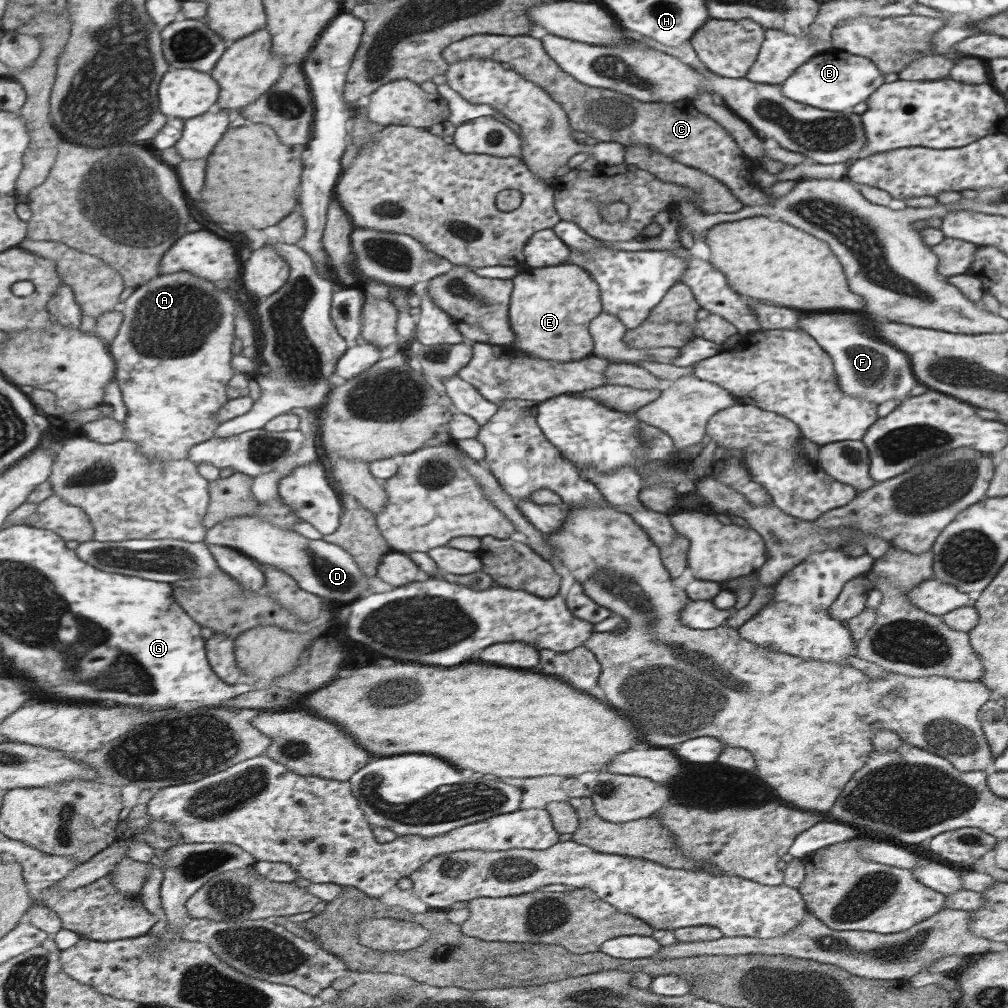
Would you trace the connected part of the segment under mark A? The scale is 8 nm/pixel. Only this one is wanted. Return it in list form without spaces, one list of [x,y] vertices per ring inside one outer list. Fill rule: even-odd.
[[[179,271],[173,274],[160,274],[153,278],[127,298],[120,308],[125,315],[120,333],[115,337],[115,340],[109,344],[112,355],[116,358],[117,370],[116,380],[119,381],[124,403],[128,406],[128,418],[125,422],[126,437],[132,442],[140,446],[140,450],[148,453],[152,458],[160,458],[160,460],[185,460],[190,458],[190,450],[213,439],[216,435],[216,430],[223,423],[217,418],[217,412],[229,402],[230,396],[228,393],[229,381],[236,375],[236,369],[232,365],[234,352],[232,351],[235,342],[235,312],[239,310],[239,302],[233,300],[235,296],[231,296],[231,292],[221,290],[215,282],[211,282],[207,278],[201,278],[196,274],[191,274],[187,271]]]

